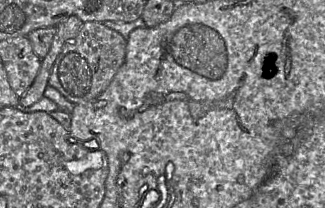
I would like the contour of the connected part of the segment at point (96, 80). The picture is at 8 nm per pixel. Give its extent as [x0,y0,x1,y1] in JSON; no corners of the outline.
[48,22,127,104]

